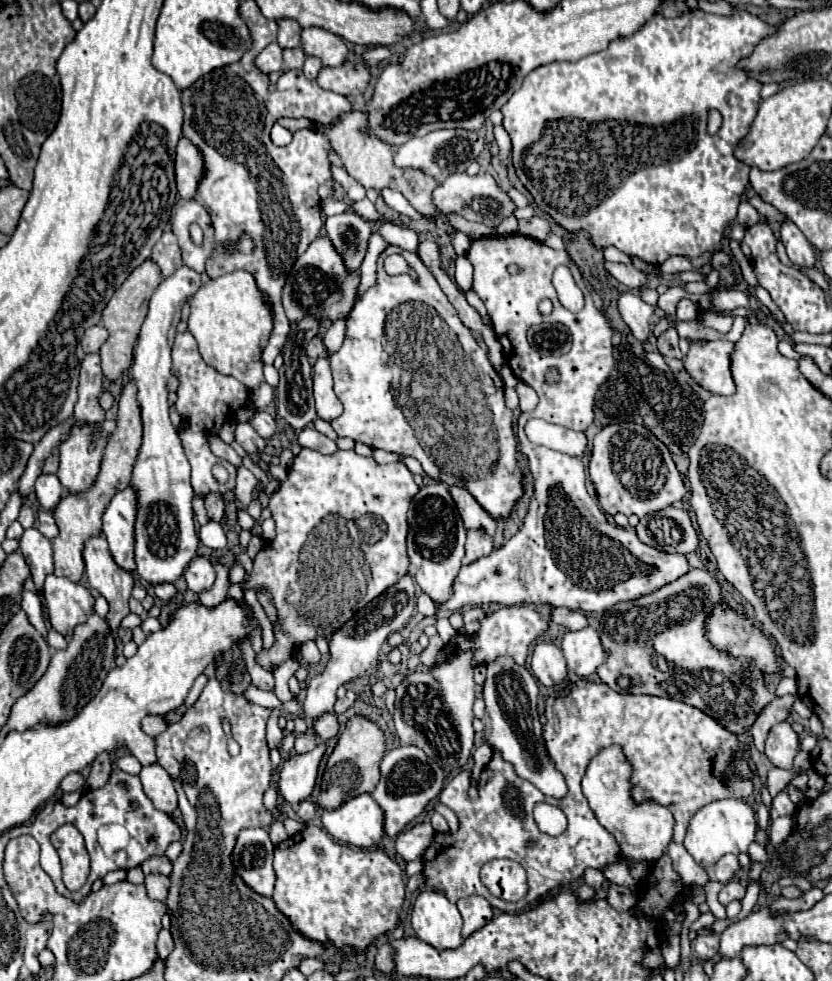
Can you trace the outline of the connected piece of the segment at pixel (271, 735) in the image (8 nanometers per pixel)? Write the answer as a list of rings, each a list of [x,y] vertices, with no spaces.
[[[276,708],[270,718],[268,718],[268,724],[266,724],[266,738],[268,738],[268,746],[270,748],[278,748],[280,742],[282,742],[282,730],[278,728],[278,718],[280,718],[280,708]]]

